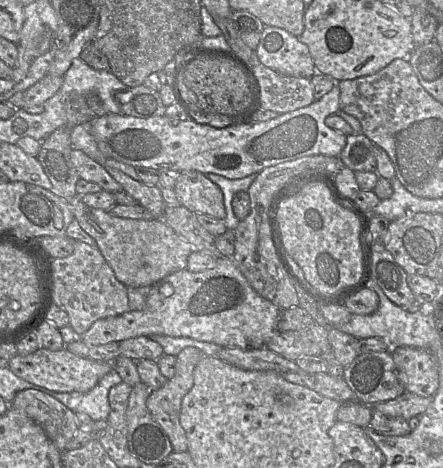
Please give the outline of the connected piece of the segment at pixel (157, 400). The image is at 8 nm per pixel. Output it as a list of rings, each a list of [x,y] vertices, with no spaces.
[[[186,347],[176,355],[175,375],[159,389],[150,392],[147,408],[152,417],[168,435],[173,450],[188,450],[188,440],[180,423],[183,397],[194,383],[193,372],[198,362],[206,355],[195,347]]]

